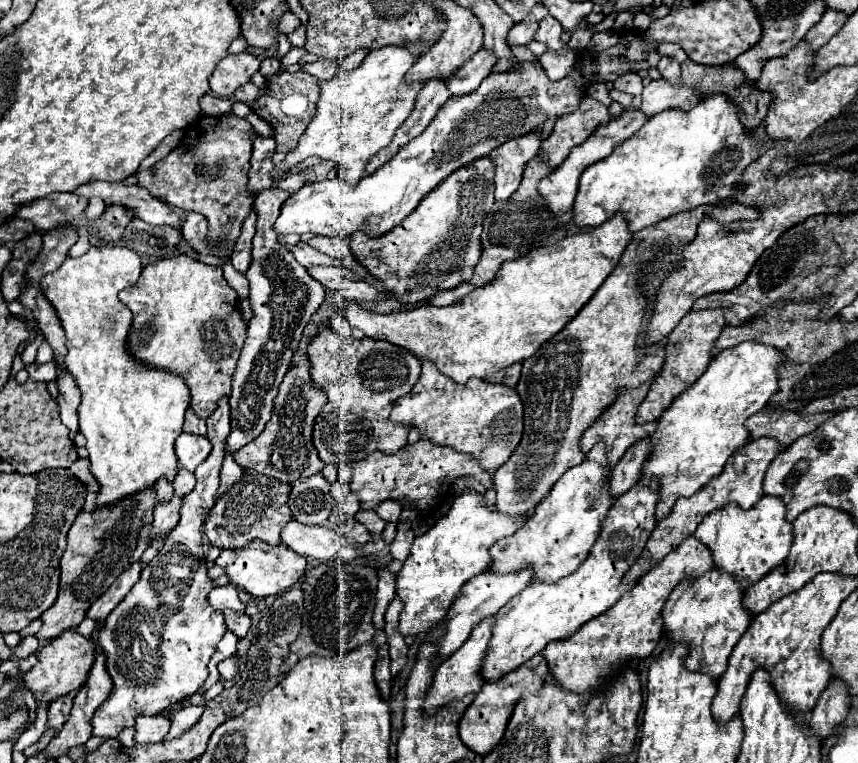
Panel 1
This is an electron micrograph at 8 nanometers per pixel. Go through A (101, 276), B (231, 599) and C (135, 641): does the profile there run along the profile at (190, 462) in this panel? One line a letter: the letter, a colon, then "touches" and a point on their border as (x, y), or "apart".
A: touches (174, 449)
B: apart
C: touches (208, 455)

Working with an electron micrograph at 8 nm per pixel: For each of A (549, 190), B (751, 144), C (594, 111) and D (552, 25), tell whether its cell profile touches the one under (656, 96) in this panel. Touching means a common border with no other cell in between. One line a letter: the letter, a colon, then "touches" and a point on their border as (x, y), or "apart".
A: touches (644, 113)
B: touches (675, 108)
C: apart
D: apart

